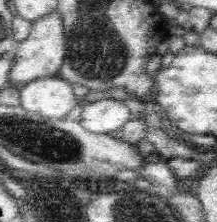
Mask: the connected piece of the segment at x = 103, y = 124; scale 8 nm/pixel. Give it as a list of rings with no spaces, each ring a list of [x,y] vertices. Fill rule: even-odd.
[[[101,99],[82,109],[81,126],[97,135],[121,131],[130,114],[121,100]]]

